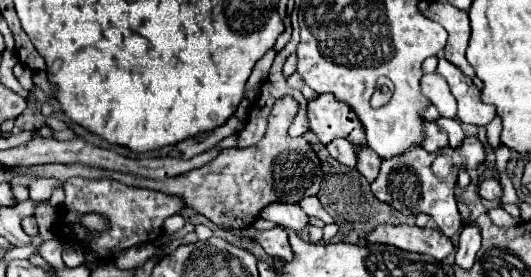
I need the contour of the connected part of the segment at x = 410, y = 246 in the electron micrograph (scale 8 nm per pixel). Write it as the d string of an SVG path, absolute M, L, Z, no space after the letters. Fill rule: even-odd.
M379 226L369 236L369 242L381 242L389 246L397 246L401 250L427 254L435 260L445 260L453 252L453 244L439 230L417 228L417 226Z

